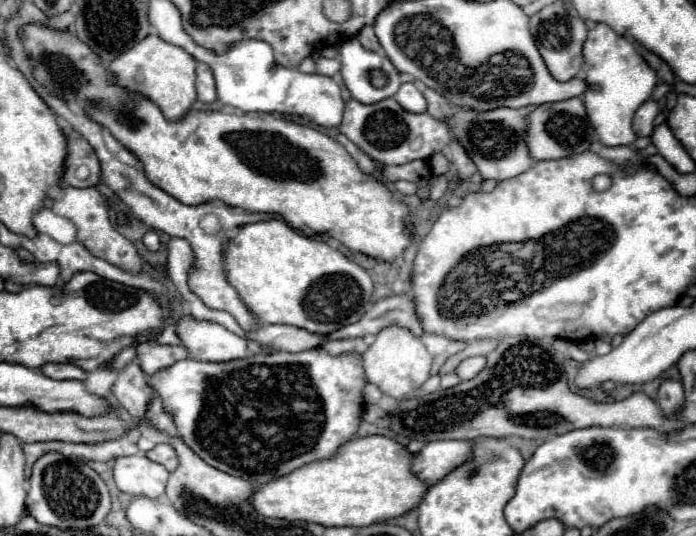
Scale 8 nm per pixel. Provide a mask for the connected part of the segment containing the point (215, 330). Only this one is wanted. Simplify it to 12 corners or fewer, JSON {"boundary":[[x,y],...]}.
{"boundary":[[182,317],[192,359],[248,357],[248,341],[218,323]]}

